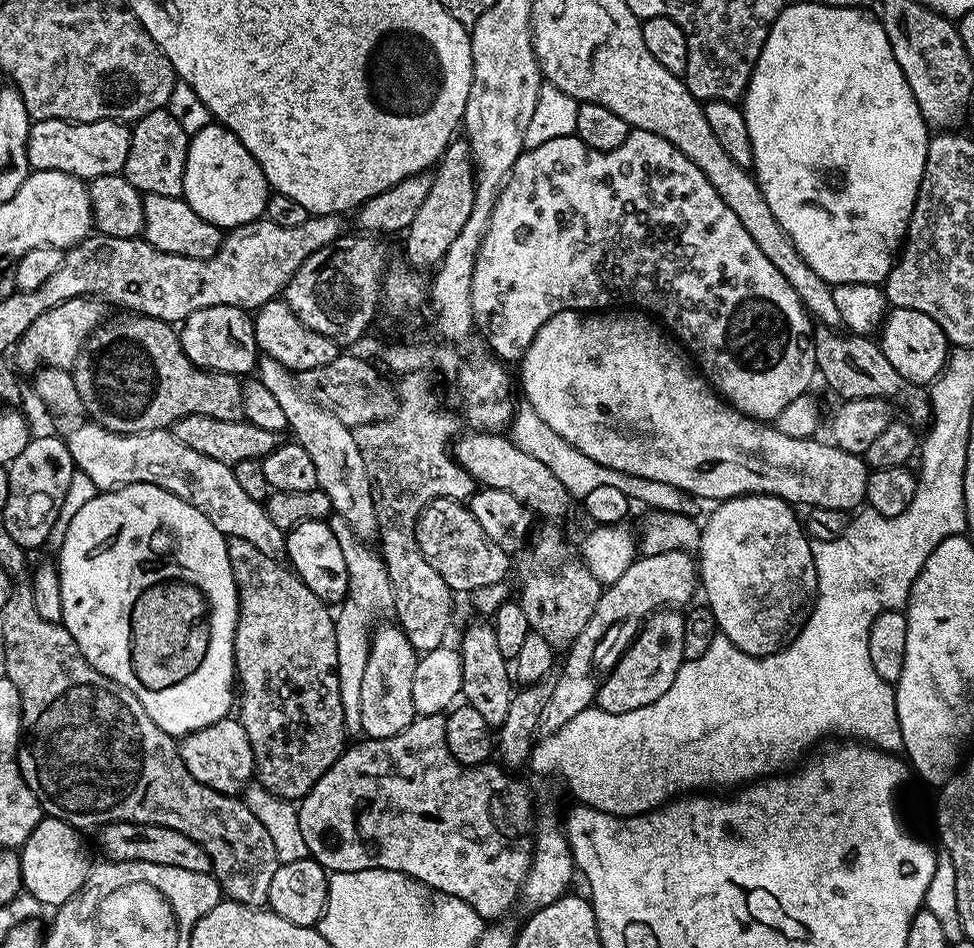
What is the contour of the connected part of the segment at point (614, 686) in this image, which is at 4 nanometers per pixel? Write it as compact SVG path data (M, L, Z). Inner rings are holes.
M669 606L653 612L644 621L640 632L636 635L632 645L620 655L616 667L608 673L606 679L601 683L596 695L595 707L606 710L610 714L626 714L630 710L642 710L642 706L650 706L674 686L674 678L678 670L684 664L684 651L682 650L682 637L684 633L684 612Z

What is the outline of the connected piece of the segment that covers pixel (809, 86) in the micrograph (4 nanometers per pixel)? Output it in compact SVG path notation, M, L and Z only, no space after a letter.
M822 2L789 3L778 14L774 26L770 26L770 34L762 46L762 54L758 54L758 62L742 97L742 111L746 118L746 130L750 130L750 146L754 150L751 171L755 182L766 198L766 206L770 206L774 218L778 218L782 230L792 239L798 254L806 258L810 270L814 270L814 274L833 286L883 285L897 259L902 241L908 234L908 223L914 210L918 186L922 182L922 170L926 166L930 126L918 110L918 102L914 102L914 90L910 90L910 82L906 82L906 74L902 74L898 58L894 58L894 50L890 50L890 38L886 38L886 30L879 15L863 8L846 10L838 6L826 6Z

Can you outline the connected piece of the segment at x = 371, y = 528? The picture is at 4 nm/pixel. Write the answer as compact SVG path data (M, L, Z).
M264 356L258 364L258 378L270 394L274 394L274 399L278 406L282 406L282 414L286 414L288 423L287 431L292 432L291 439L310 454L311 460L314 461L314 471L318 474L316 487L320 488L325 494L328 501L332 504L332 512L346 518L350 526L363 540L371 541L378 532L378 518L374 510L374 498L372 497L372 487L370 486L370 474L366 474L366 462L362 462L362 453L358 451L358 442L354 442L354 431L346 427L330 410L315 404L301 389L297 377L288 371L282 362L274 362L274 358Z

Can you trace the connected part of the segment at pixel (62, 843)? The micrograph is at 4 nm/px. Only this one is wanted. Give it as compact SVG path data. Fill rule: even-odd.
M44 816L27 842L21 845L18 855L23 889L45 907L57 908L63 905L81 888L88 876L90 860L84 854L79 836L79 831L62 819Z

